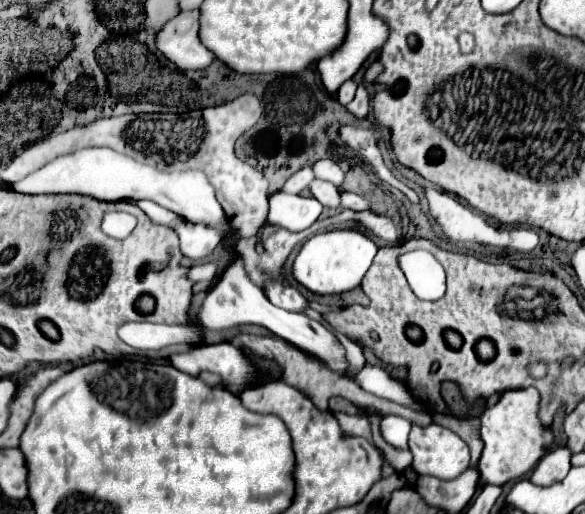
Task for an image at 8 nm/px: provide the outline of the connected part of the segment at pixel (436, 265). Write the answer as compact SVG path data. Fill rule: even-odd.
M414 250L400 256L400 268L422 300L438 300L446 291L446 274L438 260L426 250Z

